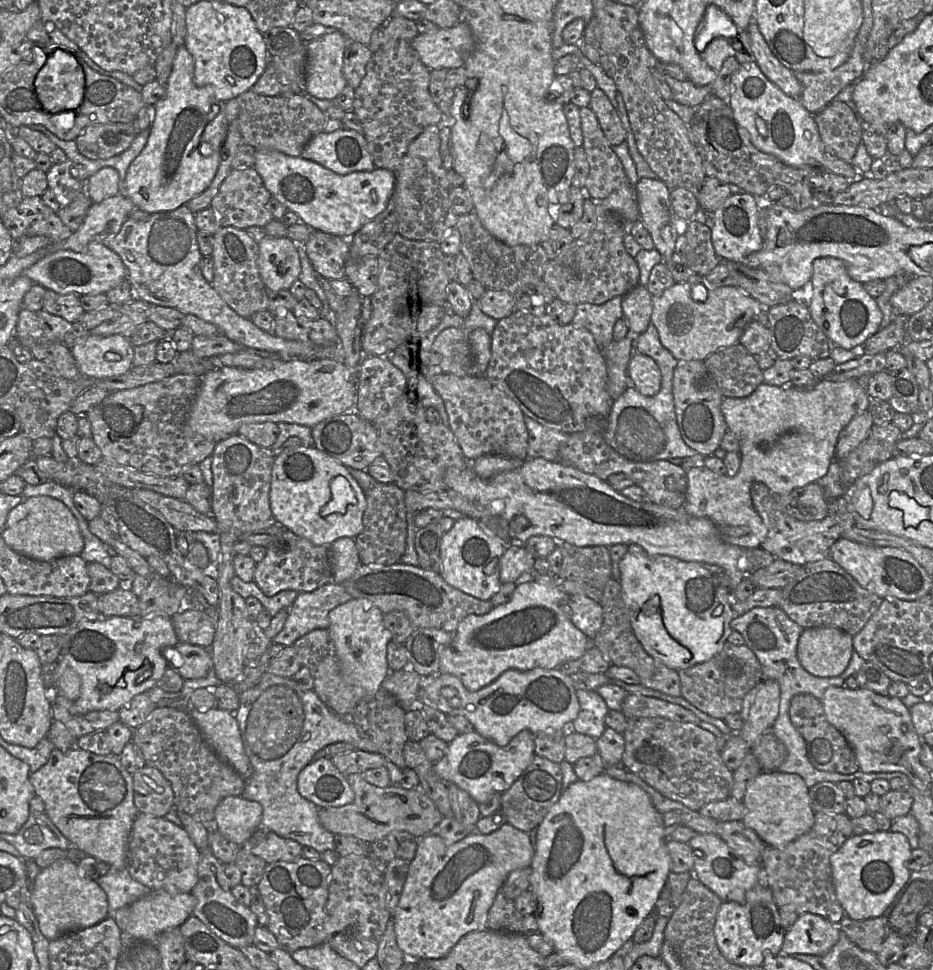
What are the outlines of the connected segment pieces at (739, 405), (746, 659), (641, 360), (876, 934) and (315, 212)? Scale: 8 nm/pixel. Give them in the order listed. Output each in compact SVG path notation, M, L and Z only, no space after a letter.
M818 379L811 387L773 386L761 383L749 396L725 397L721 403L721 412L728 430L740 441L739 455L741 464L733 477L715 473L702 465L686 470L687 492L682 508L690 515L706 517L723 529L734 526L747 526L751 532L740 537L725 536L731 544L743 548L759 547L767 535L767 527L755 510L750 488L754 482L764 483L774 495L785 495L795 488L806 486L826 475L829 465L835 460L835 449L839 434L857 414L867 410L870 401L866 388L857 379L830 381Z
M729 642L710 660L681 669L678 675L681 697L705 714L721 720L740 713L745 695L763 680L761 664L750 648Z
M634 352L628 364L630 384L644 396L657 394L661 386L661 372L654 359Z
M884 914L866 920L853 920L844 916L839 923L841 932L865 951L878 954L887 937L887 919Z
M256 150L254 168L266 189L313 229L350 238L383 212L396 186L396 174L387 169L340 175L317 162L276 150Z

